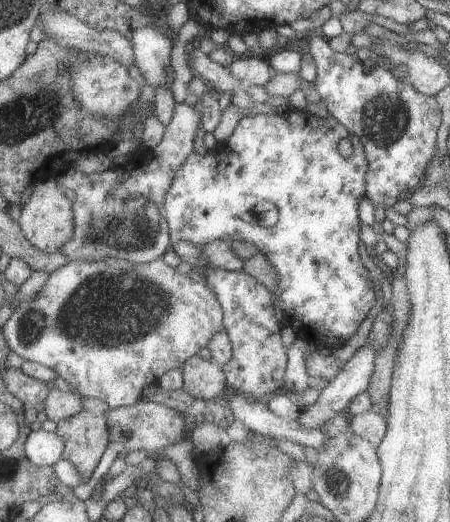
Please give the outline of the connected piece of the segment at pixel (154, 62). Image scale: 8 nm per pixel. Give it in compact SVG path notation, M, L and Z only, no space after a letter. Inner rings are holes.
M138 28L133 42L135 45L136 65L153 88L174 92L176 72L172 64L175 39L154 28Z

